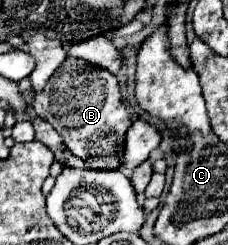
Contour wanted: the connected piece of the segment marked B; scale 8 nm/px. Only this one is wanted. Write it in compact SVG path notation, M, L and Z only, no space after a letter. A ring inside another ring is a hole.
M67 57L57 73L49 77L45 89L35 93L31 107L37 117L45 119L57 129L67 149L75 157L83 159L89 169L121 167L121 149L125 149L125 133L131 125L131 115L123 105L117 77L107 69L99 69L87 61ZM89 143L91 149L87 147Z

